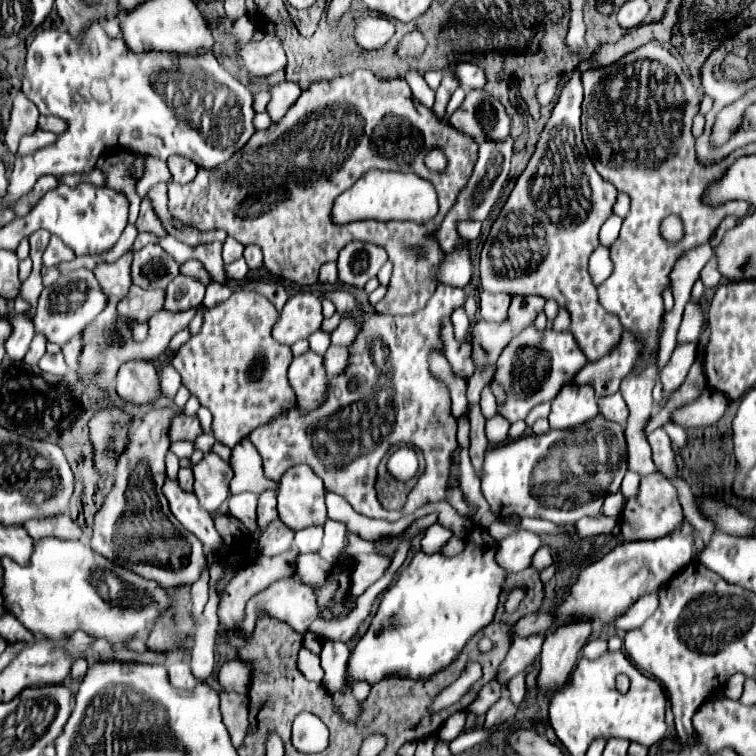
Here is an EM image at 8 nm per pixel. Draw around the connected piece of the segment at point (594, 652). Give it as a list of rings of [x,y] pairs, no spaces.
[[[600,638],[590,640],[584,646],[582,653],[587,659],[597,659],[608,650],[607,641]]]

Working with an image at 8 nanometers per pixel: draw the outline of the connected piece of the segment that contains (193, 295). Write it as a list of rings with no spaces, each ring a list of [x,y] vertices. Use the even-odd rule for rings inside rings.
[[[176,276],[172,284],[166,288],[166,300],[164,310],[168,312],[184,312],[198,308],[204,300],[204,286],[196,280],[190,280],[186,276]]]

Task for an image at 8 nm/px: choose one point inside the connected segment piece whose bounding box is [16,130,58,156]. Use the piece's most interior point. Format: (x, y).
(38, 140)

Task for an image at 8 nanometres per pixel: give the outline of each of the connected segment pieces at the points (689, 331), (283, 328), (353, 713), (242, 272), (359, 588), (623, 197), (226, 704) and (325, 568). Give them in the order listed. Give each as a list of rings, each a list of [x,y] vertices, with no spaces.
[[[690,302],[684,310],[684,318],[678,330],[678,344],[688,344],[688,342],[696,342],[700,338],[702,332],[702,308],[698,302]]]
[[[298,292],[288,300],[284,310],[280,312],[272,336],[280,344],[292,346],[298,340],[306,340],[320,326],[322,326],[320,298],[314,296],[312,292]]]
[[[344,688],[340,692],[334,692],[334,704],[338,706],[338,710],[342,712],[342,716],[346,720],[356,720],[358,718],[358,712],[360,712],[360,704],[358,700],[352,696],[350,688]]]
[[[240,258],[240,260],[236,260],[234,264],[228,264],[228,266],[226,266],[226,274],[228,274],[228,278],[244,278],[244,276],[248,274],[248,264],[246,264],[246,260]]]
[[[358,554],[354,560],[356,560],[356,564],[354,564],[354,570],[350,576],[350,580],[352,580],[350,594],[352,596],[360,596],[368,586],[372,586],[376,580],[380,580],[392,564],[392,558],[380,556],[380,554]]]
[[[619,193],[616,204],[614,204],[614,214],[624,218],[630,210],[630,198],[625,193]]]
[[[220,692],[220,710],[222,710],[224,724],[230,732],[232,744],[238,748],[248,728],[248,698],[242,694]]]
[[[318,552],[298,556],[298,574],[306,584],[310,586],[322,584],[328,572],[330,572],[330,564]]]

